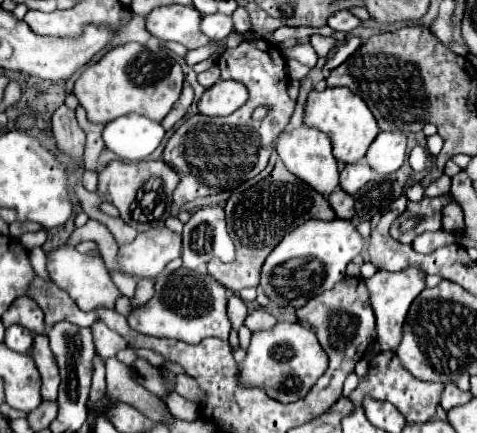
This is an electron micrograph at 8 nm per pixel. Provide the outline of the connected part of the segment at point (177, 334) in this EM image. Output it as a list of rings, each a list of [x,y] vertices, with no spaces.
[[[180,267],[170,275],[158,277],[156,295],[144,307],[132,311],[130,327],[144,335],[180,339],[190,345],[196,345],[206,337],[218,337],[228,341],[232,327],[226,317],[226,303],[228,291],[220,283],[216,283],[216,279]]]

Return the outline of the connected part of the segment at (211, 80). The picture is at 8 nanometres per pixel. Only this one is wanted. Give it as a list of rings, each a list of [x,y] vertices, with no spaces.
[[[214,65],[212,69],[208,69],[208,71],[204,71],[204,73],[200,73],[198,75],[198,81],[200,81],[200,85],[202,87],[212,87],[216,81],[220,79],[220,69],[218,69],[218,65]]]

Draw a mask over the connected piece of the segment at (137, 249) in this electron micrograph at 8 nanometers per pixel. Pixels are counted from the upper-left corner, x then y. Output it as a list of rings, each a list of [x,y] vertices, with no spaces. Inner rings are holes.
[[[168,227],[138,233],[130,245],[120,247],[120,267],[126,273],[142,277],[156,277],[172,259],[180,257],[182,237]]]

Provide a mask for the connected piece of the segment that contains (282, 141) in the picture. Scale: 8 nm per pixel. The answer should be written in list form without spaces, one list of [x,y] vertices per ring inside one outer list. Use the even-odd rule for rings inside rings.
[[[298,127],[290,133],[282,133],[274,145],[286,169],[294,173],[298,179],[304,179],[304,183],[312,185],[314,191],[320,191],[324,197],[328,197],[338,187],[338,161],[332,155],[330,139],[324,133],[320,133],[318,129]]]

